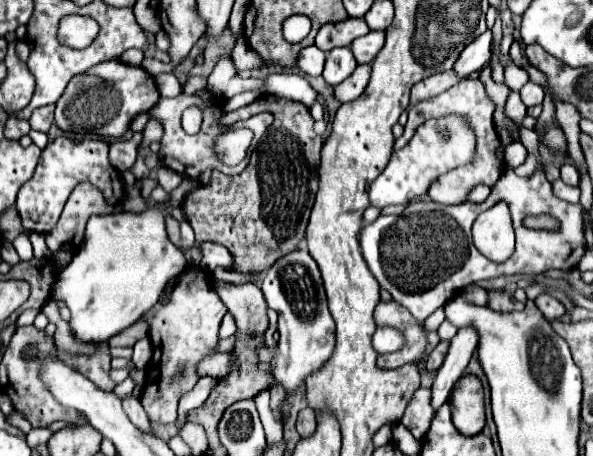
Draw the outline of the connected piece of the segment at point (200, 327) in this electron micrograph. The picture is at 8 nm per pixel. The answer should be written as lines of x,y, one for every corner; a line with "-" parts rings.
192,266
178,276
172,294
162,298
154,308
144,314
144,320
150,324
150,340
152,340
152,360
146,368
146,384
142,388
140,402
152,424
174,424
178,400
190,392
200,380
196,366
206,356
216,354
218,346
218,330
228,308
220,300
214,290
210,272
202,270
196,278
190,274

